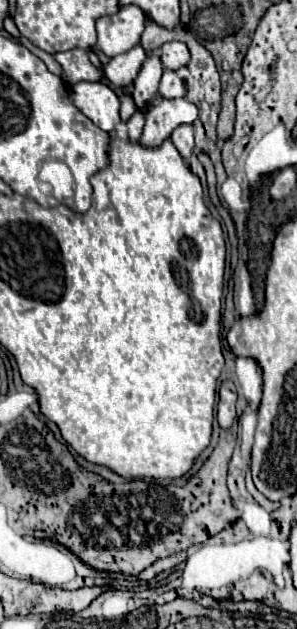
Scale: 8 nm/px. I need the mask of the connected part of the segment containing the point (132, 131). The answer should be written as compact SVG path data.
M135 112L135 114L131 116L131 120L127 122L127 126L129 126L129 140L131 140L131 142L137 142L137 140L139 140L141 130L143 130L143 124L145 124L143 112Z

